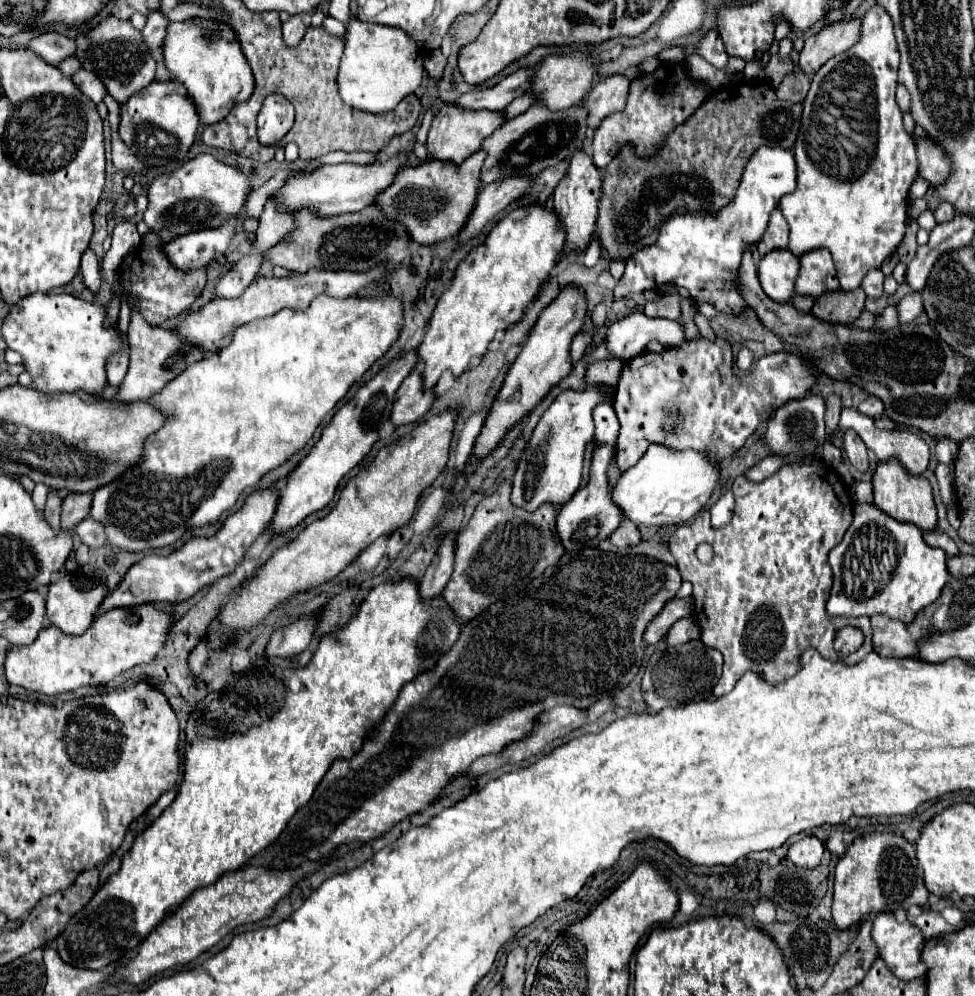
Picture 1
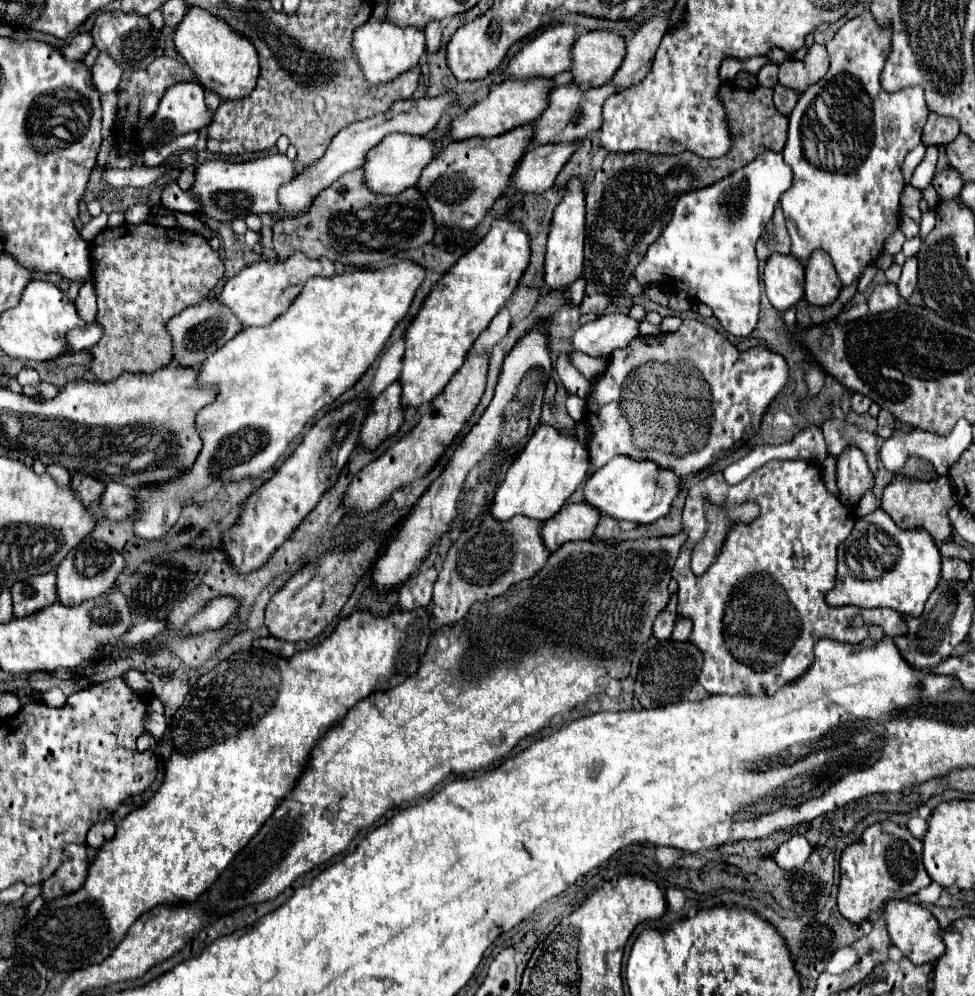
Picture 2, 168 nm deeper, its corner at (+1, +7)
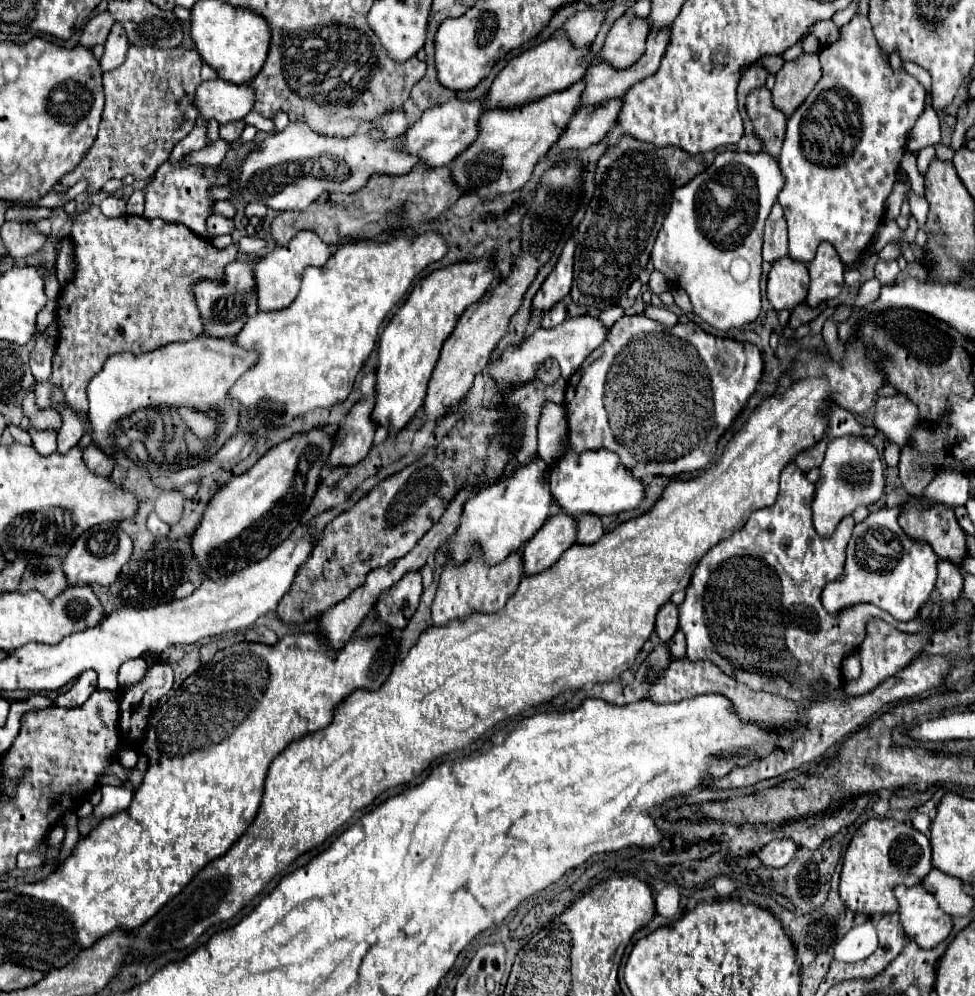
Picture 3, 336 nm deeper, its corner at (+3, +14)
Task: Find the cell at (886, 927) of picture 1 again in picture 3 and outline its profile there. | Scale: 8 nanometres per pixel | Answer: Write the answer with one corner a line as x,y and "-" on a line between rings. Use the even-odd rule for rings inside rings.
899,885
895,887
895,897
899,901
901,925
907,937
917,945
931,949
949,937
953,929
953,917
939,907
935,895
923,885

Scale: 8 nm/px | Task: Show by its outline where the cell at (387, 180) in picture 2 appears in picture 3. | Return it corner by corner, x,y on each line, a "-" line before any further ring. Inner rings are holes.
451,99
443,105
435,105
429,111
423,113
421,121
407,129
403,151
409,155
417,155
421,161
425,161
431,167
437,165
449,165
459,153
463,153
477,137
479,133
479,119
483,113
483,101
461,101

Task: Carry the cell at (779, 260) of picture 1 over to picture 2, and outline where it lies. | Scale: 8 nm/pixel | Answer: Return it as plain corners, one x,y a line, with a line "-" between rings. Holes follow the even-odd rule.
771,256
763,272
765,294
779,312
795,306
803,298
805,266
795,256

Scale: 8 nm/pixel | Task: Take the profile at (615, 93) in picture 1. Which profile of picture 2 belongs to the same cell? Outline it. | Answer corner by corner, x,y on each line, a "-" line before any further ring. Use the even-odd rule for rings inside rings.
653,16
629,40
627,56
611,80
617,92
623,92
625,88
639,84
649,74
653,56
667,32
667,20
667,16

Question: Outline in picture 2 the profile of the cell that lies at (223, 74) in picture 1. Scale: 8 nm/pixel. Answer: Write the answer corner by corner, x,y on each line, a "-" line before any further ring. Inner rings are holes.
189,8
175,30
173,44
181,58
195,72
197,82
215,92
221,100
235,100
253,92
259,76
257,50
249,40
233,32
217,16
211,16
201,8

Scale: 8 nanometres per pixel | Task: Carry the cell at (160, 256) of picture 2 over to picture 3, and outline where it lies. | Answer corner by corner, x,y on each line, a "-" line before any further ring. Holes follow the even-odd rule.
91,205
87,211
83,211
83,213
79,213
79,215
73,217
71,243
73,243
73,253
75,253
75,275
73,275
73,279
67,285
61,287
59,297
57,297
55,323
59,327
59,343
57,343
57,349
55,349
55,355
53,355
53,371
51,371
51,375
49,375
49,379
45,383
35,381
33,393
35,393
35,403
37,403
39,409
59,409
59,405
55,405
51,401
51,389
53,387
59,387
63,391
63,397
65,397
65,403
69,405
69,409
73,409
77,415
87,415
87,385
89,385
91,377
95,377
99,373
99,369
103,367
103,363
107,361
107,357
111,357
115,353
135,353
135,355
139,355
139,353
161,349
161,347
165,347
167,343
173,343
173,341
189,341
189,339
195,339
195,337
199,337
203,333
203,321
199,321
199,309
195,305
195,295
191,291
191,285
195,285
195,281
201,281
201,279
217,279
219,281
223,277
223,269
231,261
237,259
239,247
237,245
229,245
225,249
217,249
209,241
197,237
185,225
167,223
167,221
161,221
161,219
153,219
151,221
151,219
135,217
135,215
121,215
121,217
111,219
111,217
105,217
97,205

